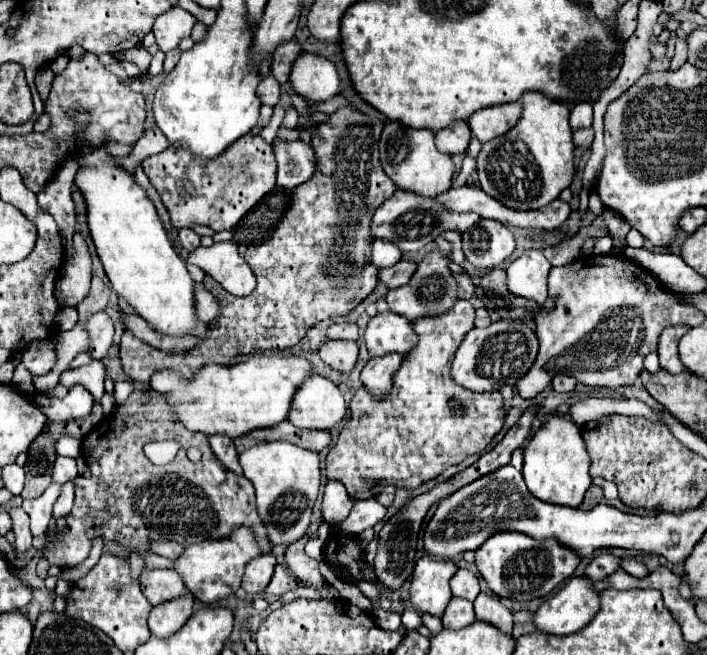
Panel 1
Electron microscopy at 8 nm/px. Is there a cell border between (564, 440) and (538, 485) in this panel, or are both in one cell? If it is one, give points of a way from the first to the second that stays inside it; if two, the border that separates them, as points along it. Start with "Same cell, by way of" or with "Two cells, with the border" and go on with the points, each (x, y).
Same cell, by way of (536, 483)

